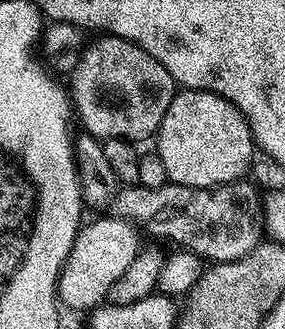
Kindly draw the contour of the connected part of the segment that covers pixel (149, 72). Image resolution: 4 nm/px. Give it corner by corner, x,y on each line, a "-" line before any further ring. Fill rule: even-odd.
99,36
96,42
88,41
75,69
69,75
69,98
73,103
74,113
83,121
82,129
94,138
124,138
126,142
139,144
142,138
154,139
159,133
159,125
177,93
173,76
165,72
165,68
145,48
133,44
124,38

